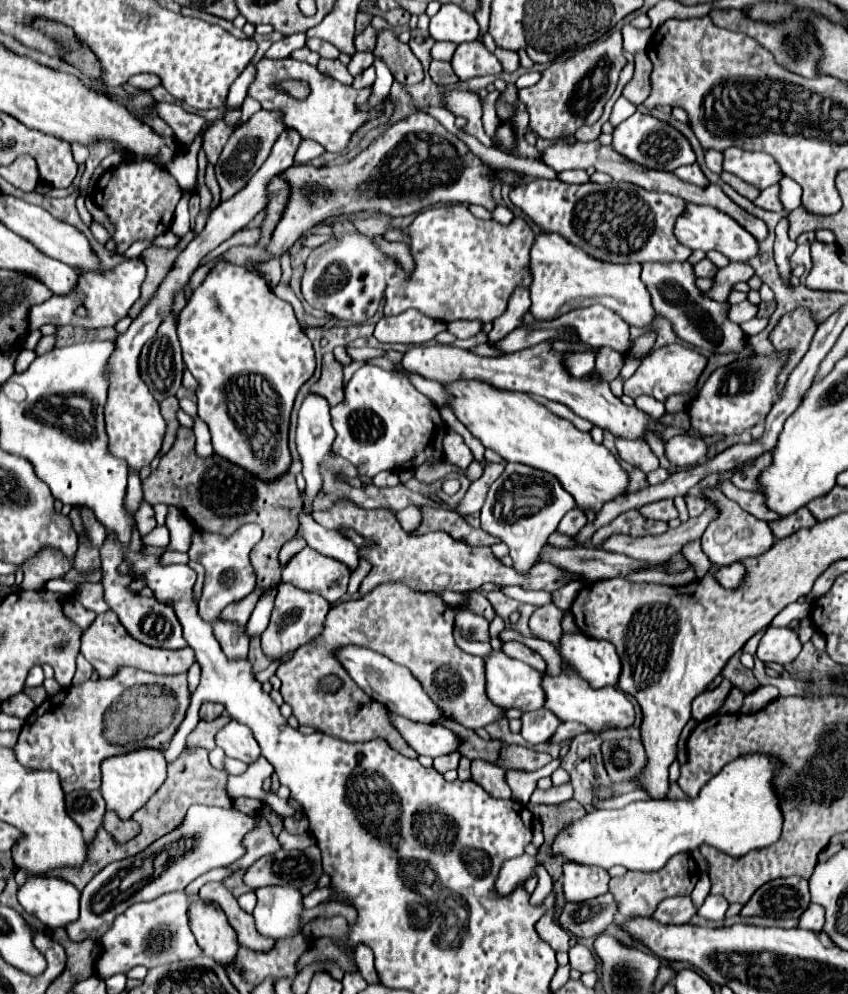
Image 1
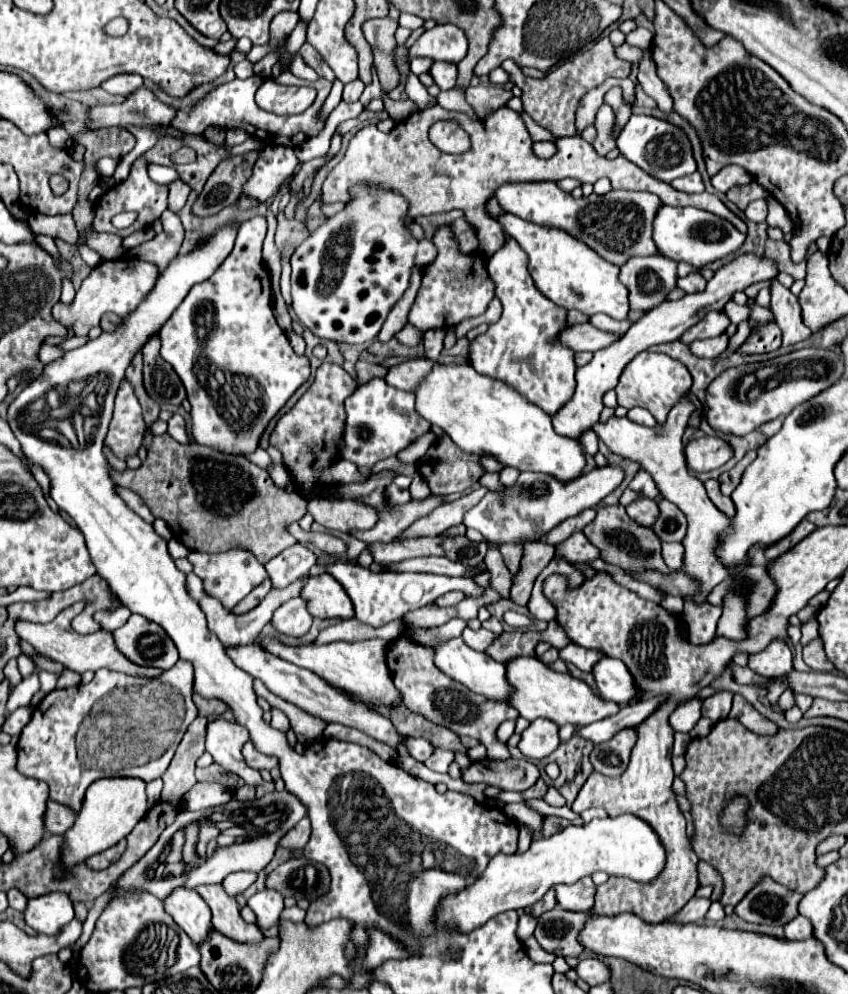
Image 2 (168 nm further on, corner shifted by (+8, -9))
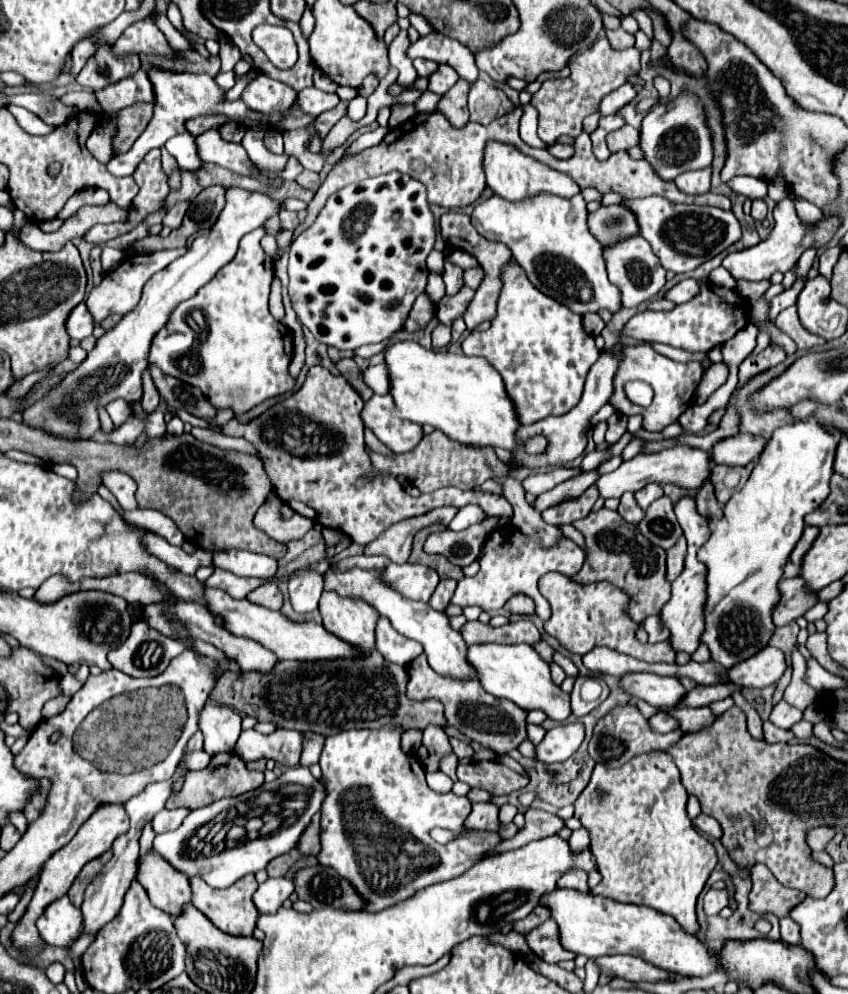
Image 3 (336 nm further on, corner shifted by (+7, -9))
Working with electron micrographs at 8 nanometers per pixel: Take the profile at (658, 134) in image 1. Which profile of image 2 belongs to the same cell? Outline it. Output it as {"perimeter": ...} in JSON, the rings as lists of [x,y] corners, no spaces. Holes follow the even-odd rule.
{"perimeter":[[[631,115],[629,123],[625,125],[625,129],[621,131],[617,139],[617,147],[623,157],[627,157],[631,163],[641,167],[651,177],[665,181],[665,183],[671,183],[677,177],[691,175],[697,171],[693,149],[683,129],[671,125],[669,121],[651,117],[651,115]]]}

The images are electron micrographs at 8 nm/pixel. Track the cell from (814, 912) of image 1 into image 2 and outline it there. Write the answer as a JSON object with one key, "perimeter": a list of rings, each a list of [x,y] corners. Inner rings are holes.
{"perimeter":[[[801,915],[791,919],[783,929],[785,929],[785,939],[791,939],[791,941],[801,941],[811,937],[811,923]]]}

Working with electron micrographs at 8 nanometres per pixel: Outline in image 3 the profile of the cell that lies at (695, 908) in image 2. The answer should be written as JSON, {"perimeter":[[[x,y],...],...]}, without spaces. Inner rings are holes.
{"perimeter":[[[710,889],[706,895],[704,895],[704,913],[710,917],[710,915],[718,915],[720,909],[724,909],[728,905],[728,891],[722,889],[722,891],[714,891]]]}

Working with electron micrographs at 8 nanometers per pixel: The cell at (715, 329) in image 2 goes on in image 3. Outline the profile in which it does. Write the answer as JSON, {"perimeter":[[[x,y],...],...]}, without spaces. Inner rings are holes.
{"perimeter":[[[702,281],[702,291],[688,303],[676,305],[672,311],[644,311],[636,313],[618,333],[618,337],[632,337],[638,341],[658,341],[684,351],[706,353],[714,345],[722,345],[734,337],[748,323],[748,301],[736,291],[716,287],[710,281]]]}

